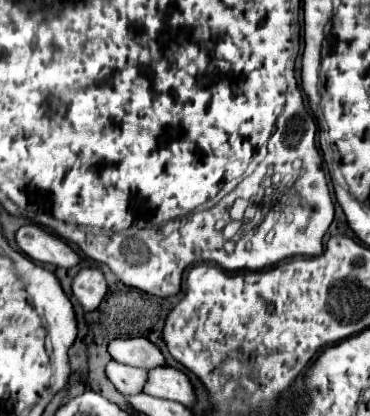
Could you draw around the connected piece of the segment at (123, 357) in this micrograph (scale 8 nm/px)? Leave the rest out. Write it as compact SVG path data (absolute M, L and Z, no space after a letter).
M118 338L108 344L112 358L126 366L136 366L152 370L156 366L166 366L166 360L156 344L146 338Z

